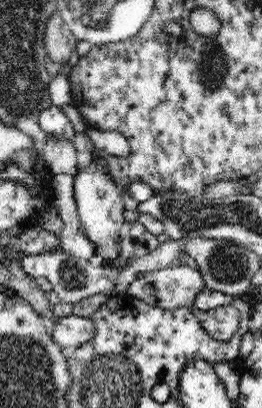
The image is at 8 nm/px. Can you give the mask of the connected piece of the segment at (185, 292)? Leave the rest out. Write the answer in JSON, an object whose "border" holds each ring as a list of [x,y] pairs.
{"border":[[[177,264],[140,274],[128,284],[126,294],[165,310],[197,309],[195,300],[206,286],[199,271]]]}

